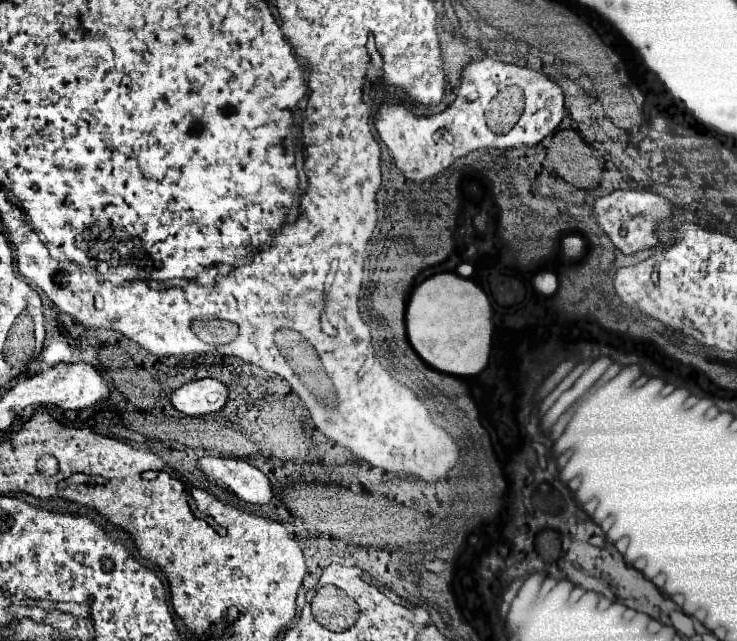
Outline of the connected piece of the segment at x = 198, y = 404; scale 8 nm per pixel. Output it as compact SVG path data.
M202 378L188 382L172 392L170 402L176 410L188 416L202 416L218 412L228 398L228 388L220 380Z

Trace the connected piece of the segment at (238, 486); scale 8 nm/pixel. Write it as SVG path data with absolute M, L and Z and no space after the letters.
M202 456L198 464L212 484L224 486L244 502L260 506L276 504L272 482L264 472L254 468L252 464L238 458L222 458L222 456Z

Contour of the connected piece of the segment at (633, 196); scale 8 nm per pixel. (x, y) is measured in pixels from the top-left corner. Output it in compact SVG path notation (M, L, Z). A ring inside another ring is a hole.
M614 190L594 202L594 220L612 240L612 244L624 254L632 254L644 248L652 248L658 244L654 236L654 226L660 218L668 218L672 212L672 204L658 194L638 192L638 190Z

